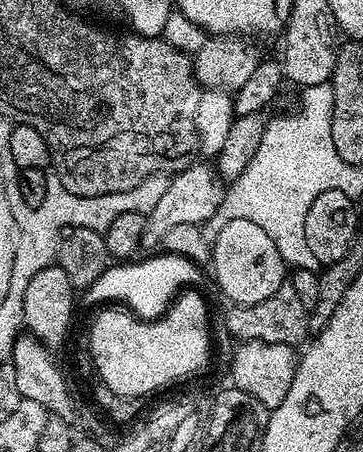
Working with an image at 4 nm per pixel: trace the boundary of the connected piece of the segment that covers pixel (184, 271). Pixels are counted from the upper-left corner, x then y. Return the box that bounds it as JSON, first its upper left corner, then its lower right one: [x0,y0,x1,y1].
[83,253,202,321]

